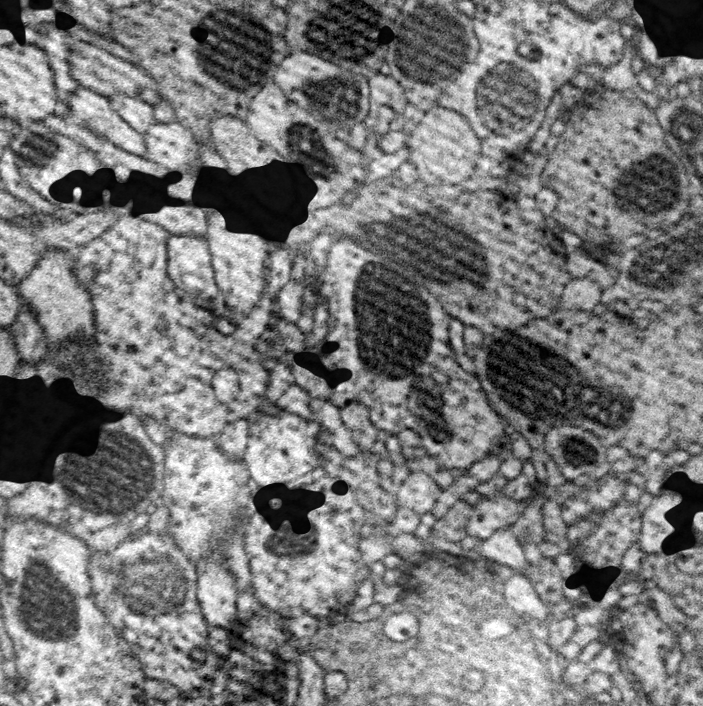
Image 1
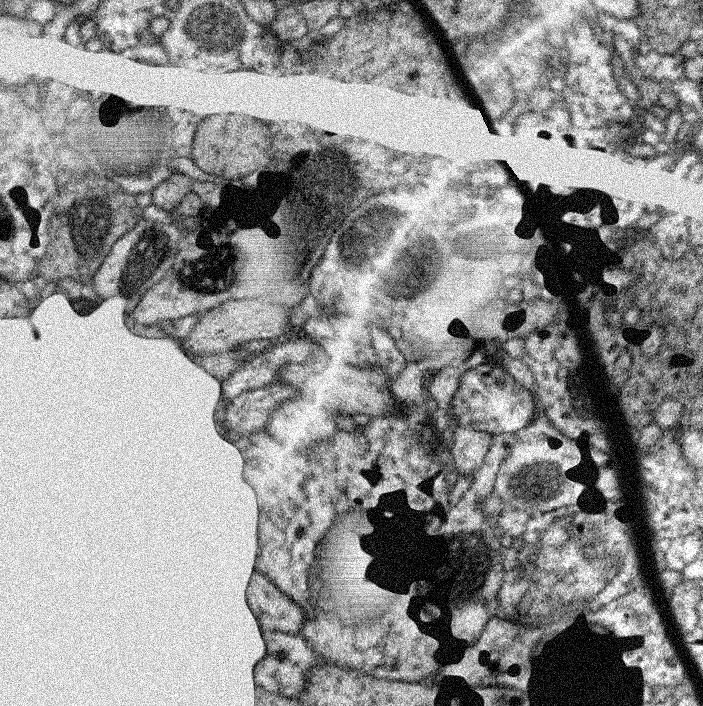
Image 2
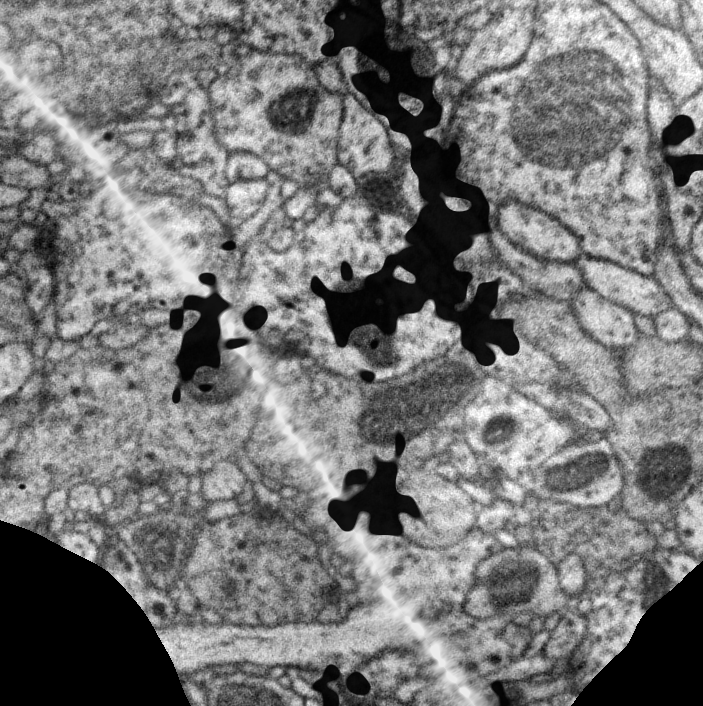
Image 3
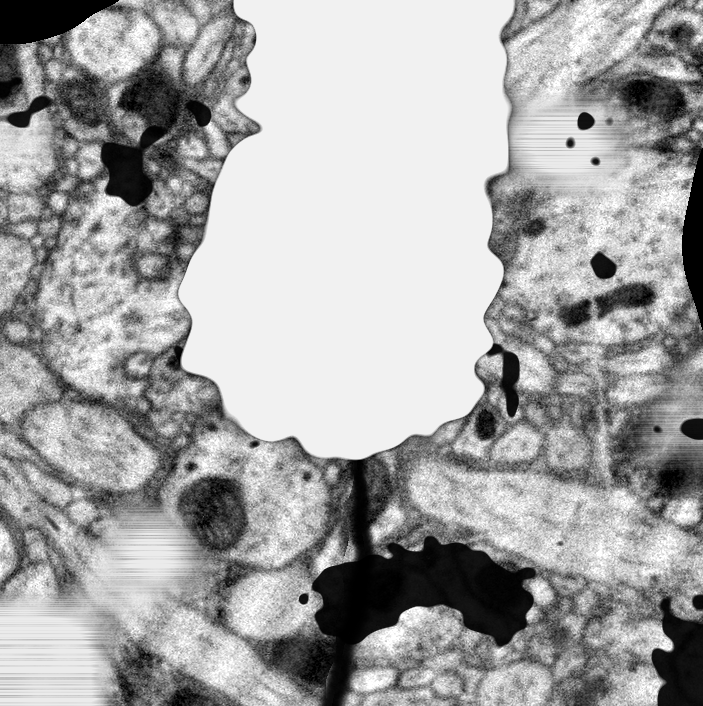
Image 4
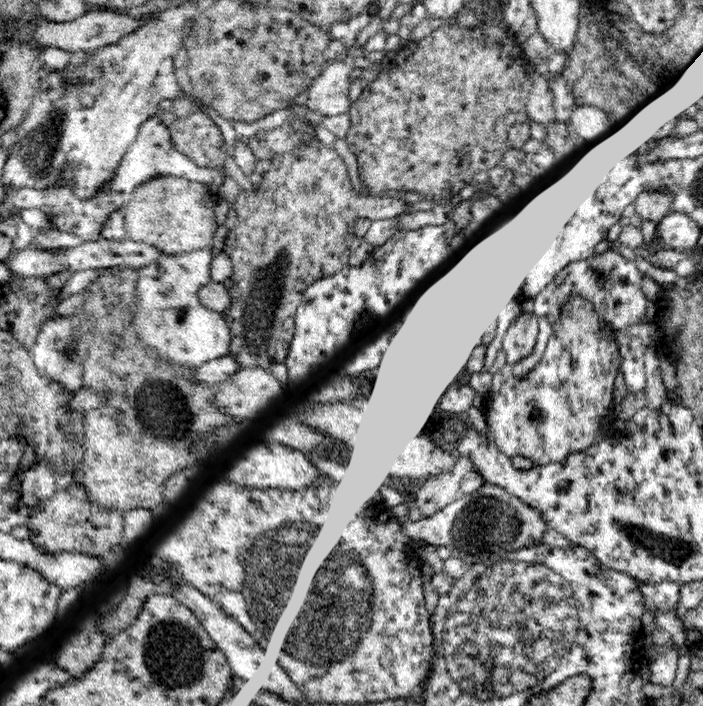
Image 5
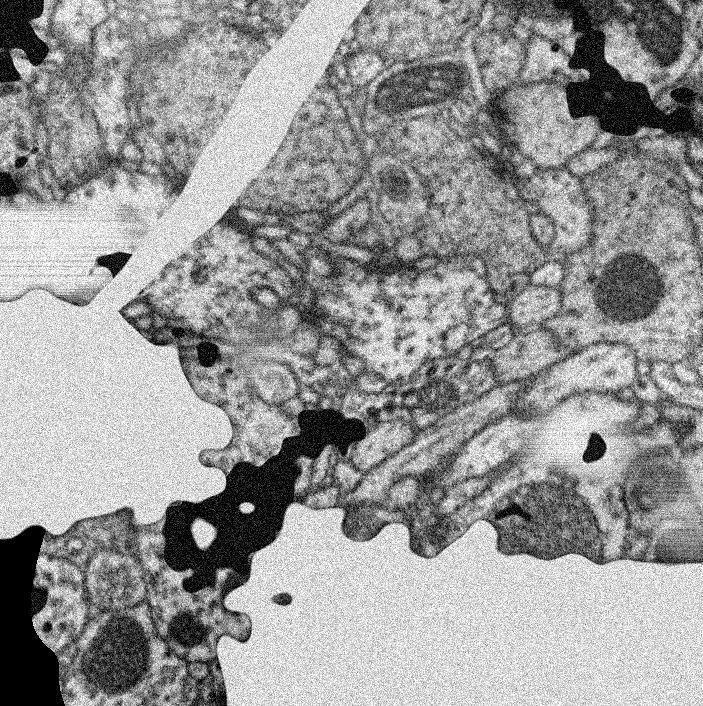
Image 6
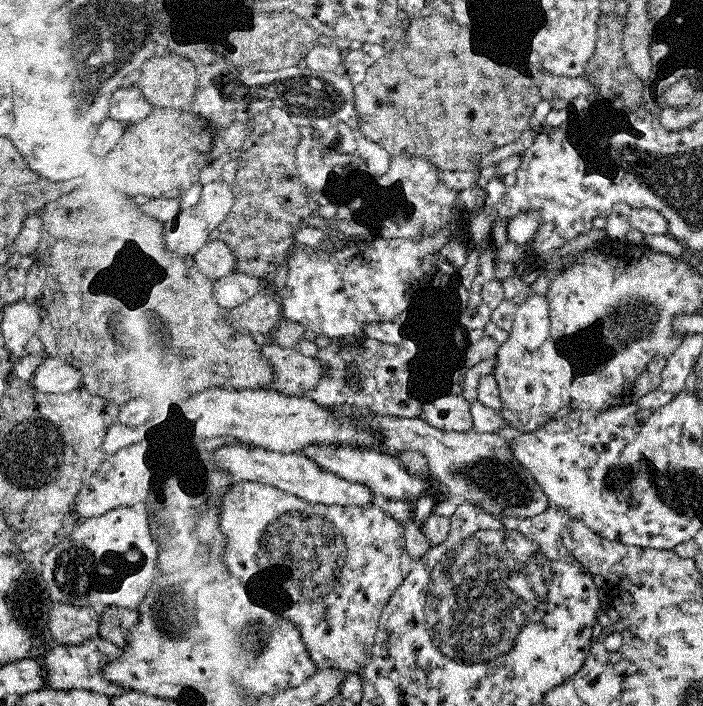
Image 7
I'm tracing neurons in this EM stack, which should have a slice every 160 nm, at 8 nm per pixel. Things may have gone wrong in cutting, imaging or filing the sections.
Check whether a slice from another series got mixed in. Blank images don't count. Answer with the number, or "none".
4

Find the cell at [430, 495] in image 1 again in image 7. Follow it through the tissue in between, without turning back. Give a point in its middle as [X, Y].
[530, 328]

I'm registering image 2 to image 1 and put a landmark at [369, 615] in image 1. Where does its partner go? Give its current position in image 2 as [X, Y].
[620, 364]

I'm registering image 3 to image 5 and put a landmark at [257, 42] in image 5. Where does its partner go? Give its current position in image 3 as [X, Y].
[247, 573]

